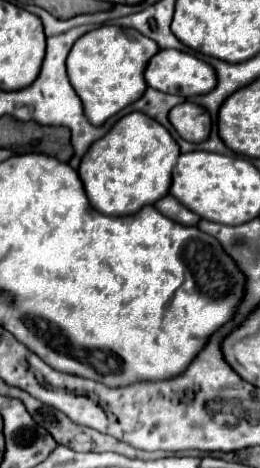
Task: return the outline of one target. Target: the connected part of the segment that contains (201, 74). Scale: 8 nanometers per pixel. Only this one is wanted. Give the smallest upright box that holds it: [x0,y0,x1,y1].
[144,49,216,97]

